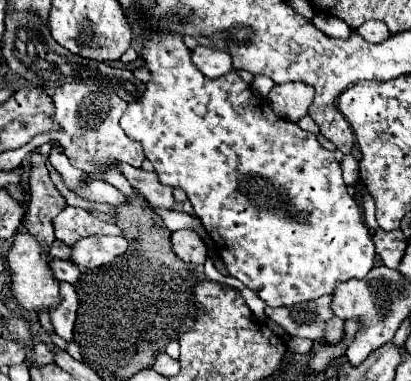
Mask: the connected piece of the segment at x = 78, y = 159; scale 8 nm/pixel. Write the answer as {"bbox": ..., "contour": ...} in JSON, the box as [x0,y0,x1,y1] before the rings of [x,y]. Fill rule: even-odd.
{"bbox":[45,83,145,179],"contour":[[[67,83],[51,93],[51,101],[55,105],[55,113],[51,119],[59,125],[59,129],[47,133],[45,139],[61,145],[71,165],[87,173],[87,179],[101,179],[107,167],[117,167],[121,161],[133,167],[141,167],[145,159],[141,145],[131,141],[119,127],[119,117],[127,109],[127,103],[111,89],[103,91],[103,87],[99,85]]]}

